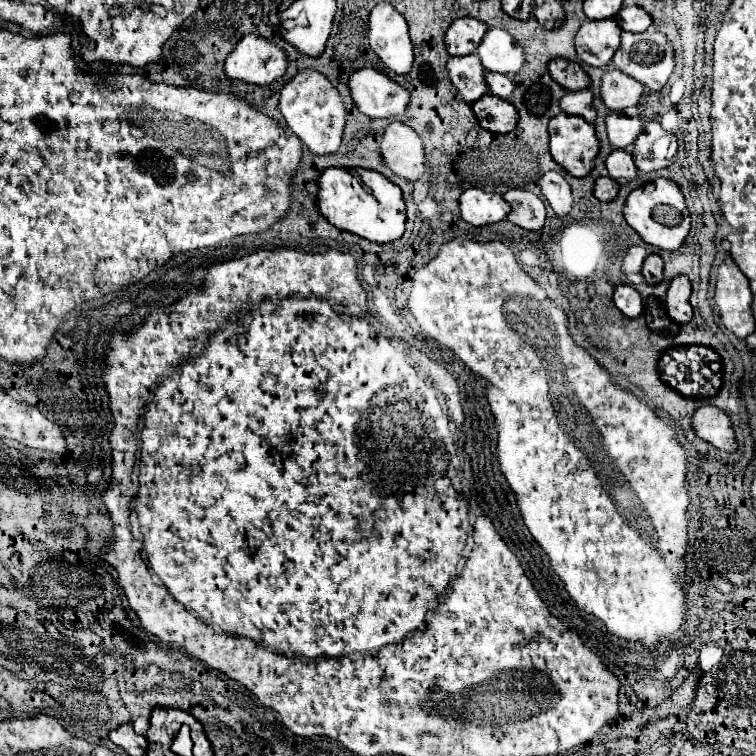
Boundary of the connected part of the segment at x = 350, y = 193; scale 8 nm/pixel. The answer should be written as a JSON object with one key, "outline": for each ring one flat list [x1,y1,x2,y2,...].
{"outline":[[326,168,318,180,318,206,320,214,328,218,336,228,354,232,370,242,394,242,404,234,406,224,406,202,402,188,390,182,376,170,356,170,362,178,362,184,346,168]]}

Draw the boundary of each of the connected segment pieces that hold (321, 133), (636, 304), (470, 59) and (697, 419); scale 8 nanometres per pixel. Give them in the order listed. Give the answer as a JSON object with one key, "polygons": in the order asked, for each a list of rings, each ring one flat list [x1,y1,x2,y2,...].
{"polygons":[[[306,68,298,72,284,88,280,96,280,112,286,118,288,128,302,140,302,144,314,154,334,154,342,144,346,126,346,108,332,86,332,82,318,70]],[[618,286,614,290,614,304,628,316,628,318,640,318,644,312,644,300,636,292,634,286]],[[476,52,466,56,454,56,448,60,450,80,466,102,476,102,488,92,488,86,484,84,484,72,486,68,480,64]],[[704,404,696,410,694,418,692,418,692,426,696,430,696,434,710,442,712,446,726,450,726,452,736,452,738,444,736,444,736,432,732,428,732,420,730,416,712,406,712,404]]]}

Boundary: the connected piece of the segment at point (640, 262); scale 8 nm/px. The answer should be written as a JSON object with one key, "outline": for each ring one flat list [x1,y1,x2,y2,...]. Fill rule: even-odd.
{"outline":[[632,246,628,248,626,256,624,256,624,264,622,264,622,270,626,274,630,272,640,272,640,268,644,266,644,260,648,258,648,250,642,248,642,246]]}

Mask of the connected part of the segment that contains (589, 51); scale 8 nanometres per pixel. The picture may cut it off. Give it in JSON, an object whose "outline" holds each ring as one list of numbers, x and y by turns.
{"outline":[[616,20,584,22,576,34,576,52,590,66,606,66,620,46,620,26]]}

